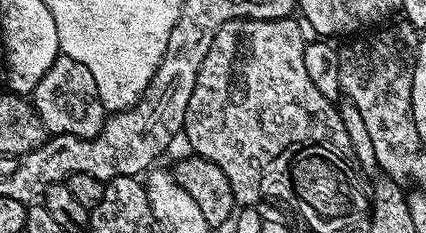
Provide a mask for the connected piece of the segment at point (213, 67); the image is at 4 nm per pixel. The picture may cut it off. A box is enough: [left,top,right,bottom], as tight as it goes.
[182,19,350,206]

